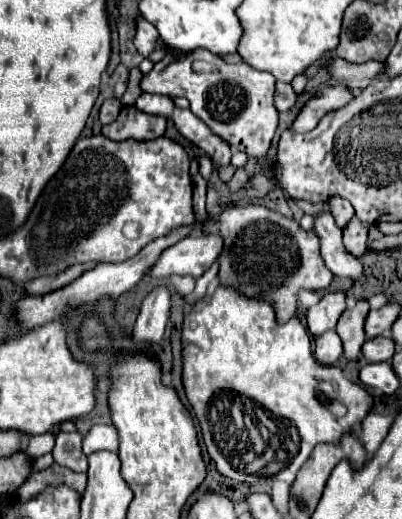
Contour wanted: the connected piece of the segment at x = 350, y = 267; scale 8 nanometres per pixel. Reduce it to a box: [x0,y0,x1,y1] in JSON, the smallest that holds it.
[313,211,363,279]

